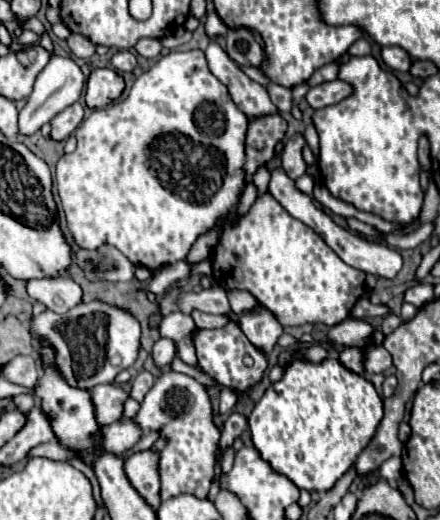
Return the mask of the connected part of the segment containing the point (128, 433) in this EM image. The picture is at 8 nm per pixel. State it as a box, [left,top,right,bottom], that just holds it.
[101,418,143,454]

